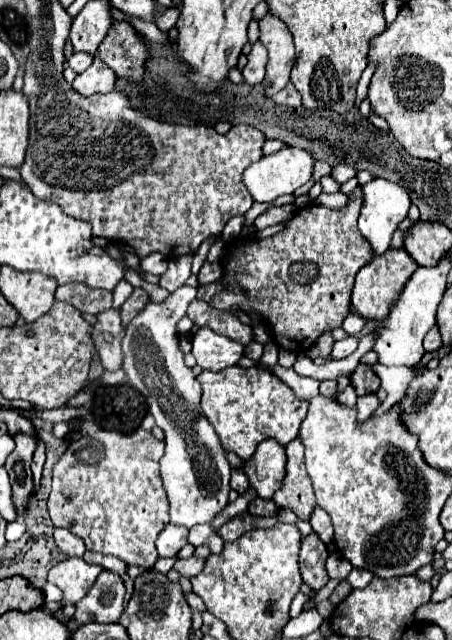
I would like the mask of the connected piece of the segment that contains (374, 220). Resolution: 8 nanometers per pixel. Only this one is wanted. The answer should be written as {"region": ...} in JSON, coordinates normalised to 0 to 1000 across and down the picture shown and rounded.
{"region":[[[825,278],[821,284],[803,288],[799,297],[803,322],[799,322],[799,334],[794,334],[794,359],[821,378],[830,397],[847,397],[861,388],[865,369],[869,369],[878,350],[900,338],[900,328],[909,322],[905,303],[887,291],[852,281],[852,278]]]}

